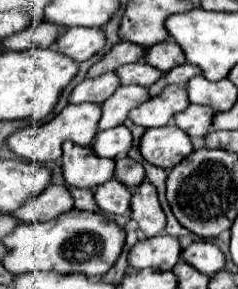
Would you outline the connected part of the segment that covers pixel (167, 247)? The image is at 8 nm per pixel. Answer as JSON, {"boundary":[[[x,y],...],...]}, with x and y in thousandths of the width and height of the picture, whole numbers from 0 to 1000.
{"boundary":[[[664,810],[647,824],[580,830],[538,872],[538,920],[723,934],[756,886],[756,844],[731,817]]]}

